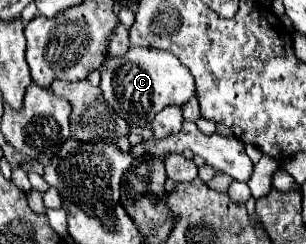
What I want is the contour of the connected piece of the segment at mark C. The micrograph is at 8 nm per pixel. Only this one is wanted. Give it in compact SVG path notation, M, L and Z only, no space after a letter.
M132 46L126 54L108 58L104 62L100 78L104 100L116 110L120 118L124 118L128 124L138 126L146 126L154 118L154 114L158 114L166 106L186 104L196 90L190 70L172 52L160 48Z

